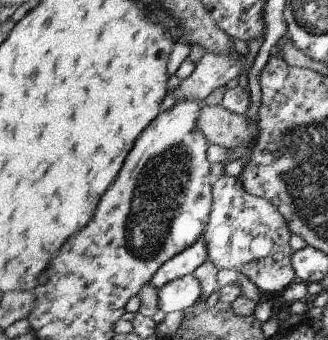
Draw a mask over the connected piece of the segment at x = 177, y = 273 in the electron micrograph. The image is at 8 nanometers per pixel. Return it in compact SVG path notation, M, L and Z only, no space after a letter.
M202 237L193 245L180 252L173 259L170 259L151 280L152 286L156 288L156 292L178 278L194 273L194 270L201 266L206 261L206 242Z

